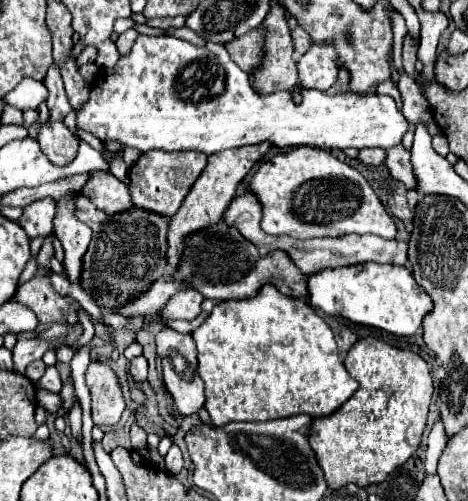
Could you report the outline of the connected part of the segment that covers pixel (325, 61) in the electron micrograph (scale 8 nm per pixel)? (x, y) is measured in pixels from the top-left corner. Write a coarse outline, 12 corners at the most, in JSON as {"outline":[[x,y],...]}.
{"outline":[[334,46],[310,48],[298,62],[304,88],[328,90],[338,74]]}

